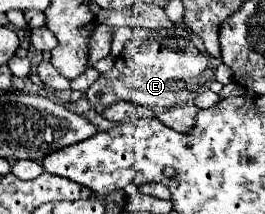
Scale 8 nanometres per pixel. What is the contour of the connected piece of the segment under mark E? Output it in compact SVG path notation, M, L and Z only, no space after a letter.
M174 25L170 29L138 29L116 57L114 67L102 73L96 83L90 85L86 99L94 107L108 107L118 101L134 101L140 107L162 113L172 107L192 105L198 91L212 81L212 75L214 67L210 57L196 47L192 33L186 27Z

